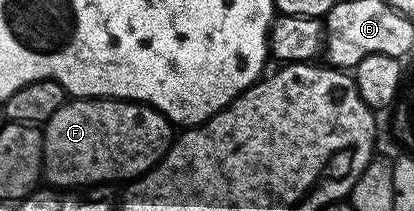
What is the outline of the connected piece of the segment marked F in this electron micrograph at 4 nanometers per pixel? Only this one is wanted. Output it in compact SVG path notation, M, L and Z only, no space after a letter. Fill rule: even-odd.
M76 99L63 104L42 128L43 174L52 188L74 189L90 187L92 183L110 184L111 179L130 181L151 170L163 160L173 142L173 124L164 115L146 103L132 103L129 99Z

